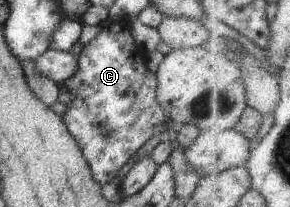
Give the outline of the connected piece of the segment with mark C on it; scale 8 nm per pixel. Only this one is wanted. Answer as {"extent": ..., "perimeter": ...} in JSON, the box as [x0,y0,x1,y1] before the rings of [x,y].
{"extent":[61,19,175,186],"perimeter":[[[107,19],[104,23],[100,25],[100,32],[92,39],[88,41],[86,46],[82,47],[82,52],[76,61],[76,71],[68,77],[63,83],[67,91],[72,94],[72,99],[68,99],[66,107],[64,107],[64,114],[61,115],[62,122],[68,131],[68,134],[74,139],[74,142],[78,145],[82,157],[88,163],[91,170],[91,175],[93,181],[96,181],[100,186],[106,183],[112,183],[113,179],[117,176],[120,168],[126,164],[130,156],[132,156],[152,135],[162,133],[162,131],[167,130],[170,133],[173,132],[175,127],[171,130],[166,128],[166,123],[164,123],[165,115],[162,109],[156,103],[156,89],[155,89],[155,73],[150,73],[145,67],[146,51],[136,45],[132,35],[130,34],[130,23],[127,21],[114,21],[114,19]]]}

